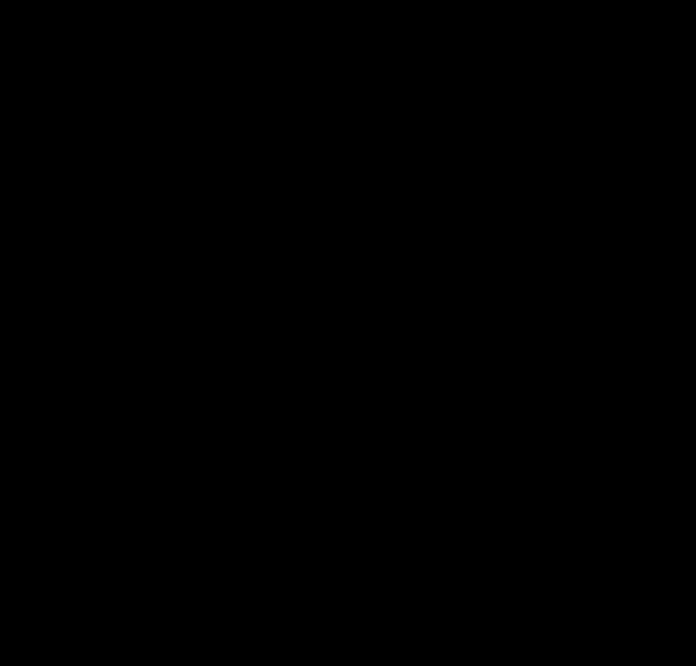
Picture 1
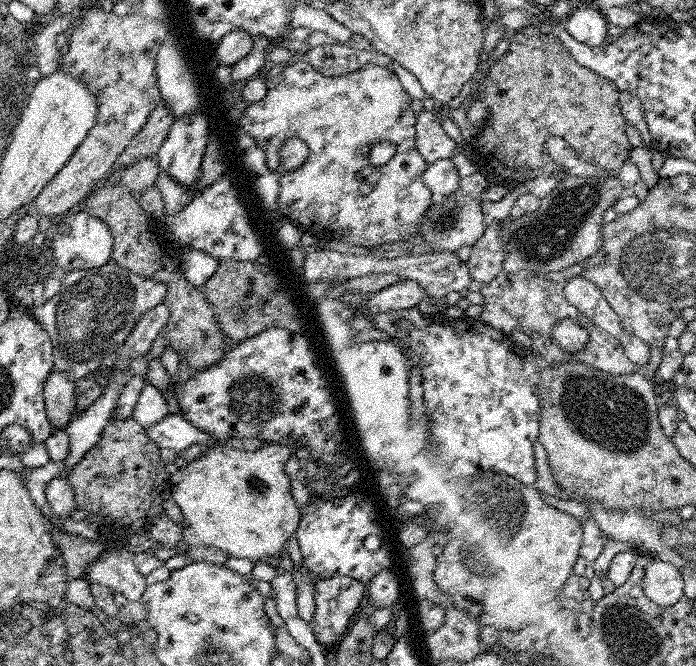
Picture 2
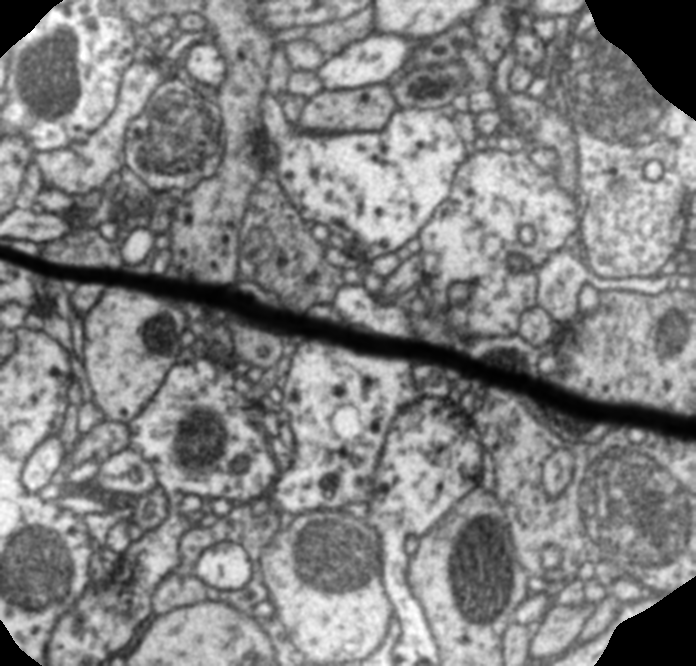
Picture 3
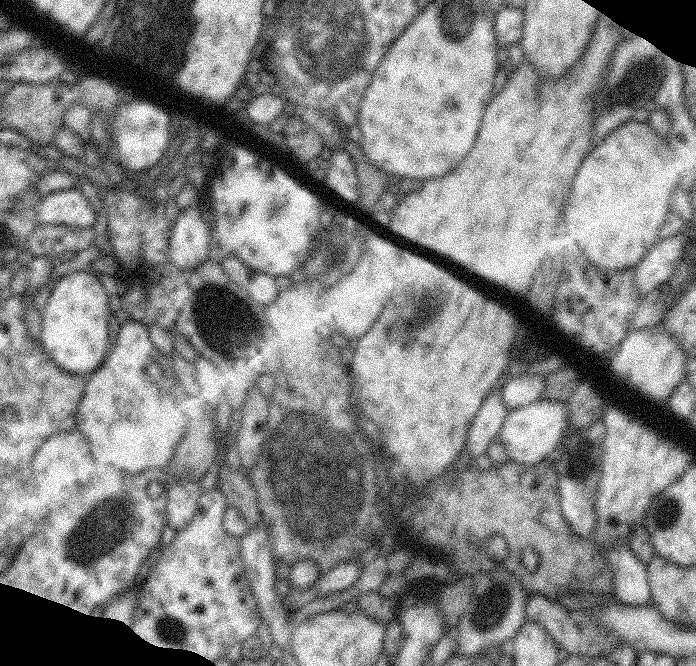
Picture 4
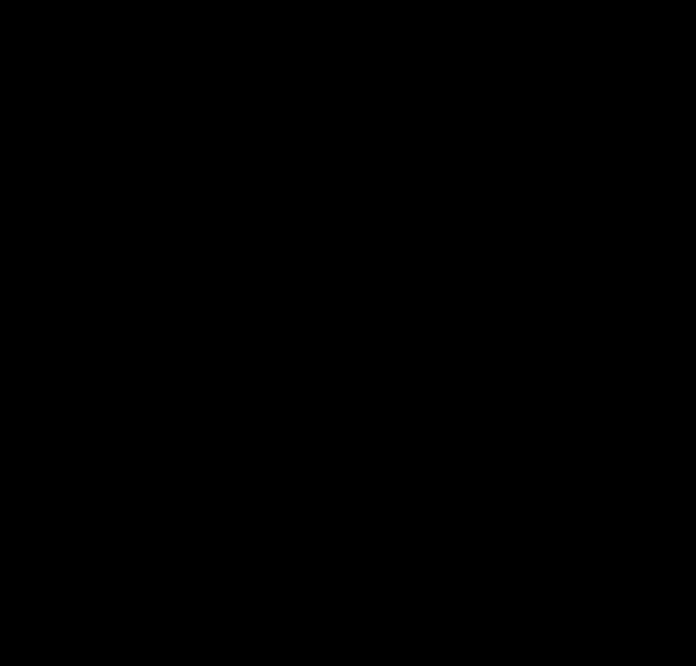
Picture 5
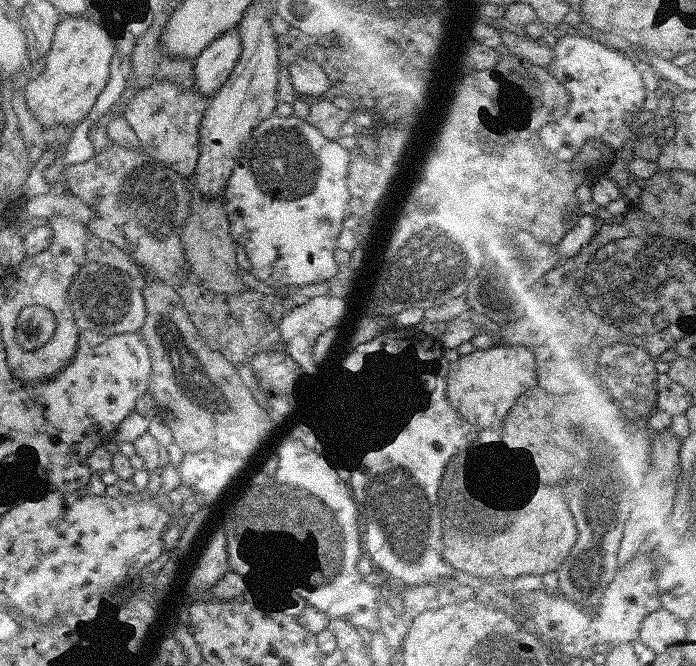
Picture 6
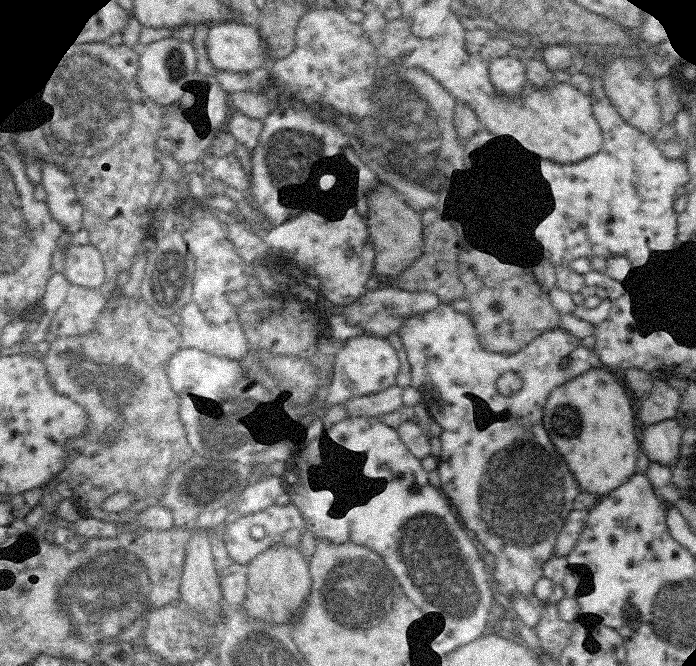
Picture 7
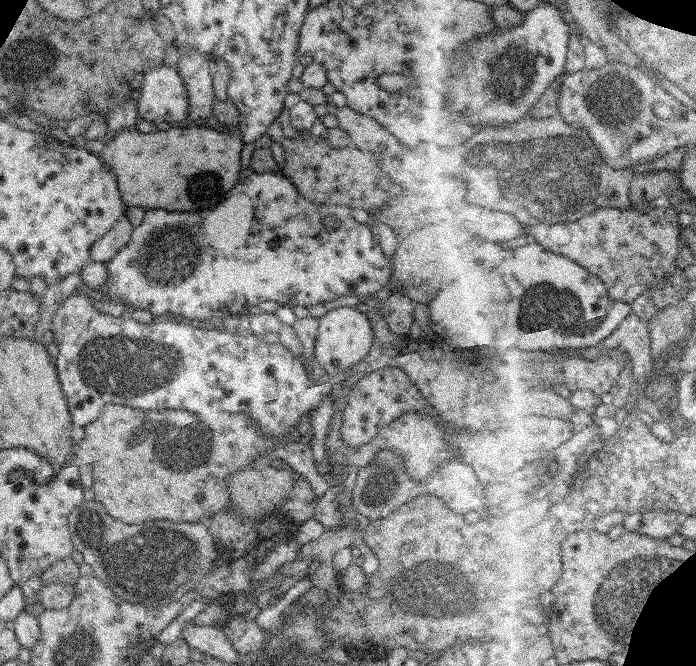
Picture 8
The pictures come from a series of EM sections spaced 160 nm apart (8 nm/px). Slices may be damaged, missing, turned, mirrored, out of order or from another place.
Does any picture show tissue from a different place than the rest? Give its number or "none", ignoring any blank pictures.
4

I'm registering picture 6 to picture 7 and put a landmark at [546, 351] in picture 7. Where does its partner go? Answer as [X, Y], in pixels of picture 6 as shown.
[215, 472]

